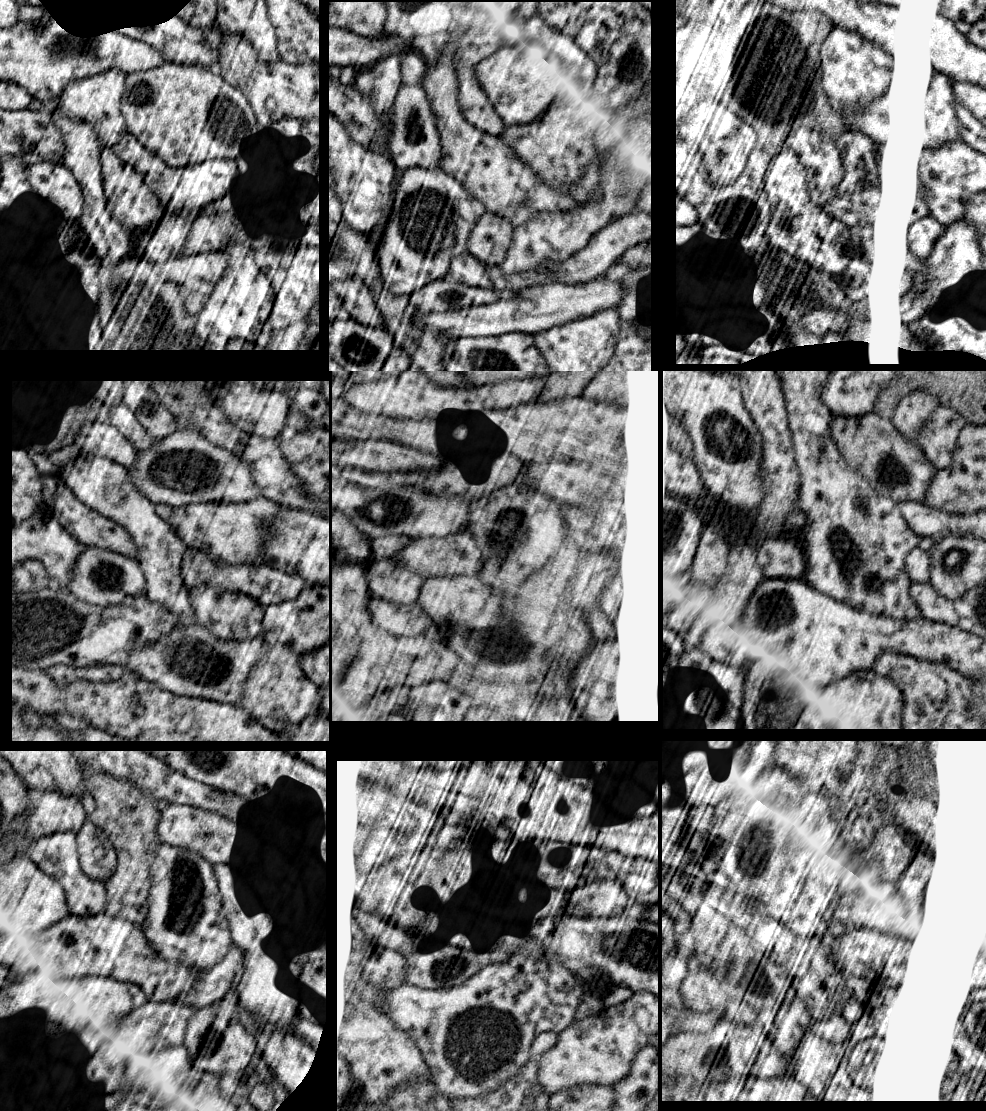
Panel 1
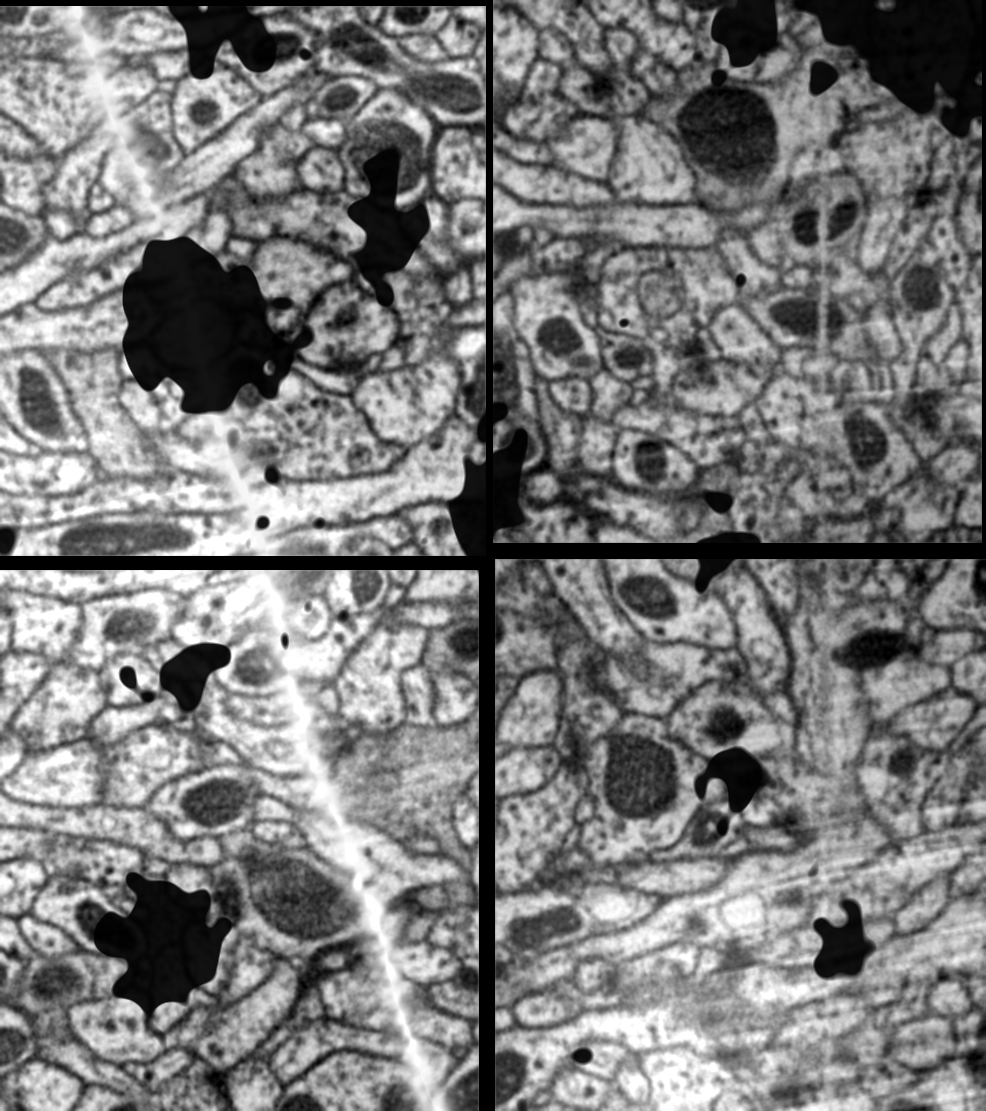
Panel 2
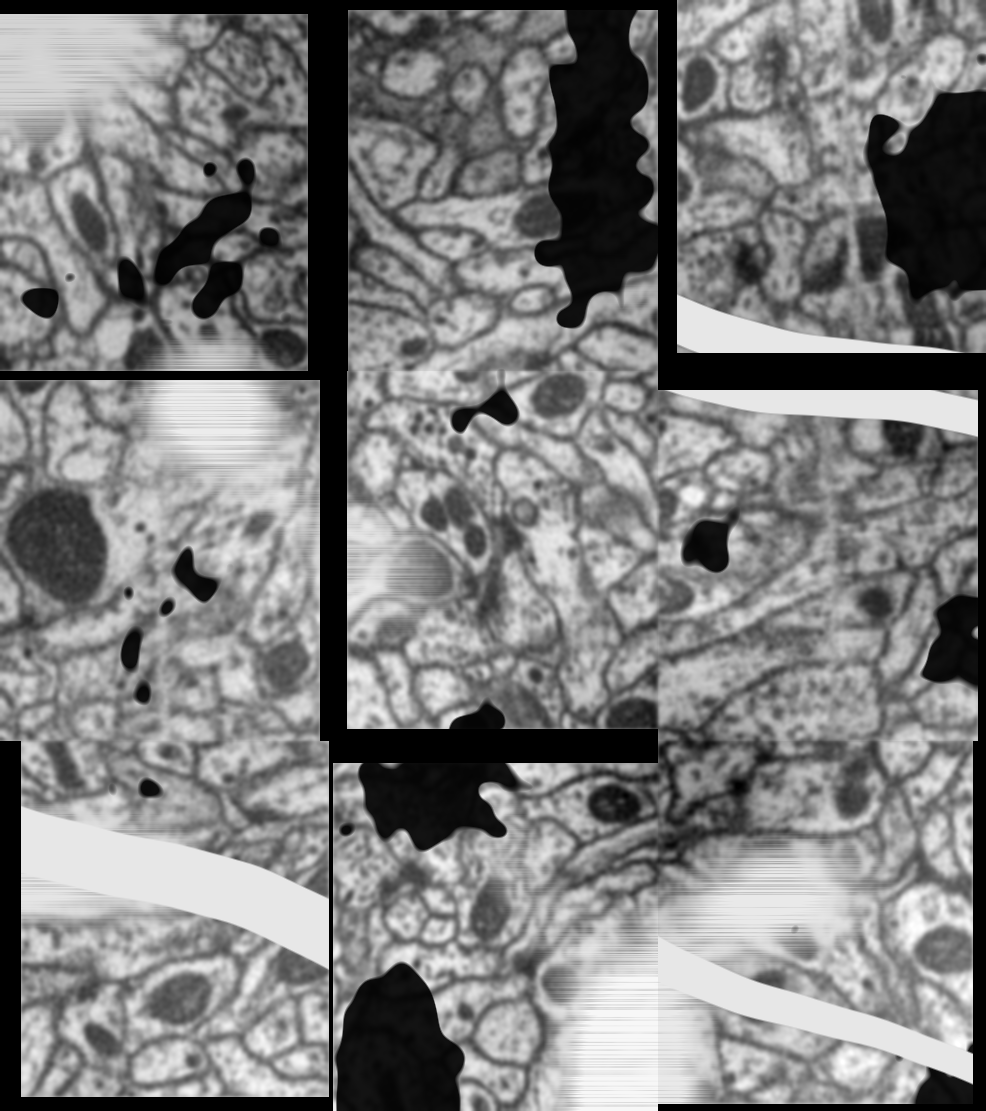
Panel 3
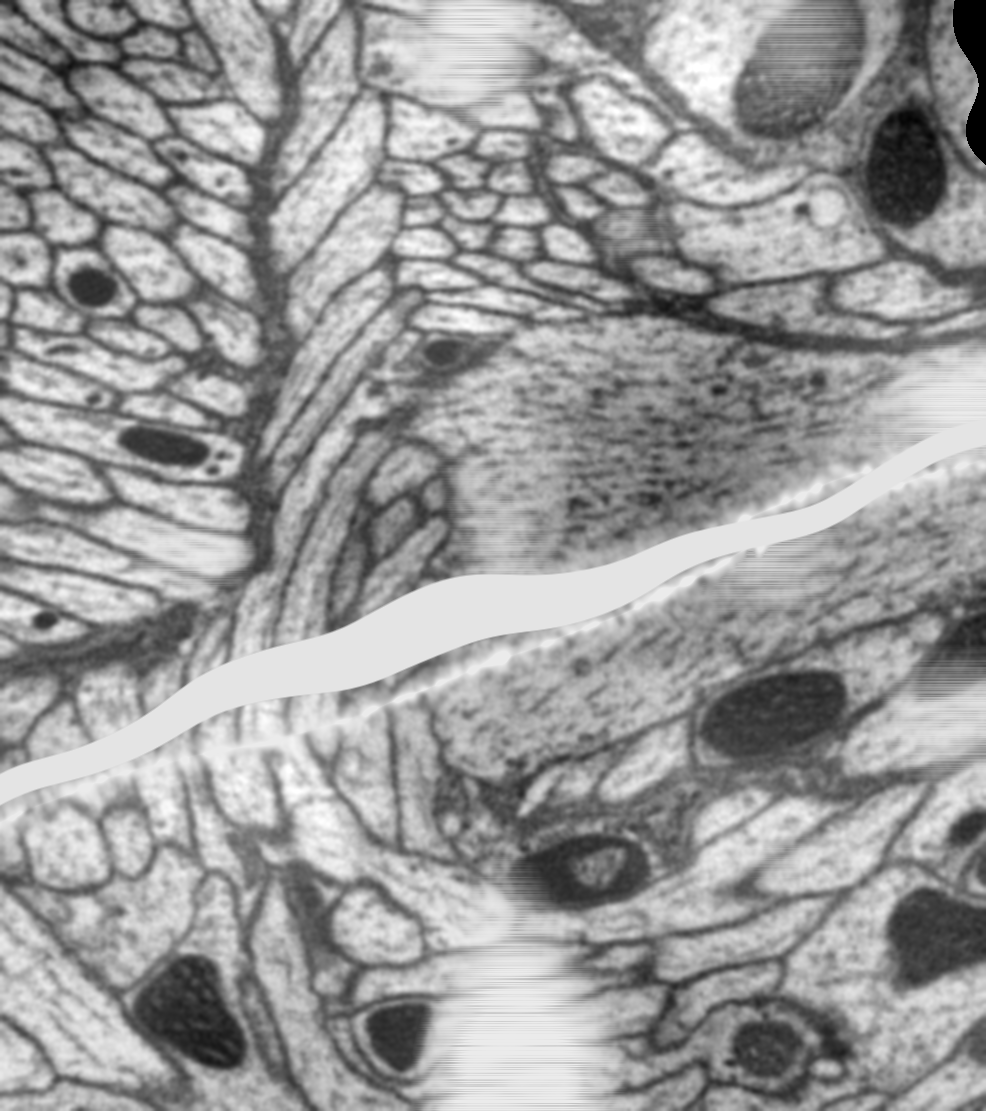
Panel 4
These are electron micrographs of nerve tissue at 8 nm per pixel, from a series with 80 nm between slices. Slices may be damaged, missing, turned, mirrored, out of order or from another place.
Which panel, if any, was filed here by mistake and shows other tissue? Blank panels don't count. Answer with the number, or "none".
4

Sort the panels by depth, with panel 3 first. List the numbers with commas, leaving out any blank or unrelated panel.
3, 1, 2

